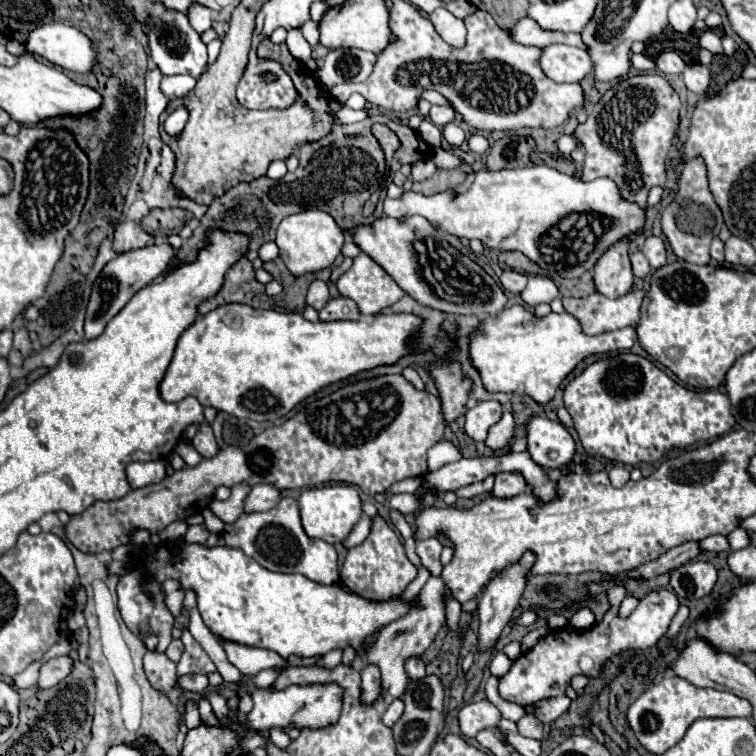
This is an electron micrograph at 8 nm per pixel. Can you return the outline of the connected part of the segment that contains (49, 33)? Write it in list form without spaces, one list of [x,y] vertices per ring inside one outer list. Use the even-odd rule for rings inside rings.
[[[63,22],[35,28],[29,34],[27,50],[77,74],[87,74],[97,64],[97,50],[89,36]]]

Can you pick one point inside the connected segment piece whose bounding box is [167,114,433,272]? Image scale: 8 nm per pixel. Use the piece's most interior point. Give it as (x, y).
(336, 174)

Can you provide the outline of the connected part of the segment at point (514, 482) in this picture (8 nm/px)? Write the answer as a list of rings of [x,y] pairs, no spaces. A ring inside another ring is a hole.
[[[499,472],[495,478],[495,486],[493,486],[493,496],[497,498],[509,498],[509,496],[517,496],[521,492],[525,492],[525,488],[529,488],[529,484],[525,482],[523,474],[519,472]]]

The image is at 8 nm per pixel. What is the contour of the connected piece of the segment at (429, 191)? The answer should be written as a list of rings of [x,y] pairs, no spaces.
[[[437,170],[429,180],[413,184],[411,190],[419,192],[419,194],[425,194],[425,196],[433,196],[433,194],[455,188],[463,180],[465,180],[465,172],[461,172],[461,170]]]

